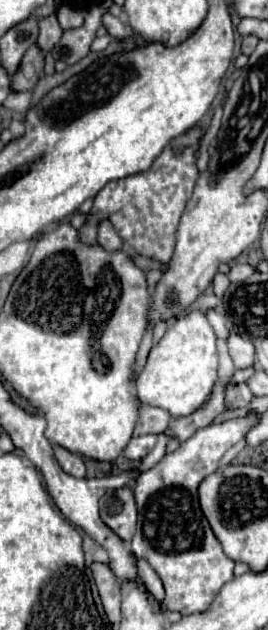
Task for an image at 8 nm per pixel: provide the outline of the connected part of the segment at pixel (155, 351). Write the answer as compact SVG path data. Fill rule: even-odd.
M191 311L183 317L179 317L163 335L163 339L151 349L149 359L141 375L137 377L137 397L141 403L161 407L171 413L171 417L183 417L191 415L209 395L215 379L217 379L217 337L205 317L203 311Z

